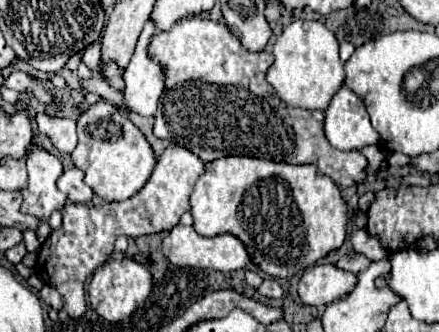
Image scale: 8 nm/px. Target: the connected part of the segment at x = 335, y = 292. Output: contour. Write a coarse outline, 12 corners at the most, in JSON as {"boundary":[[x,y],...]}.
{"boundary":[[313,265],[297,293],[305,305],[329,305],[355,281],[335,265]]}

